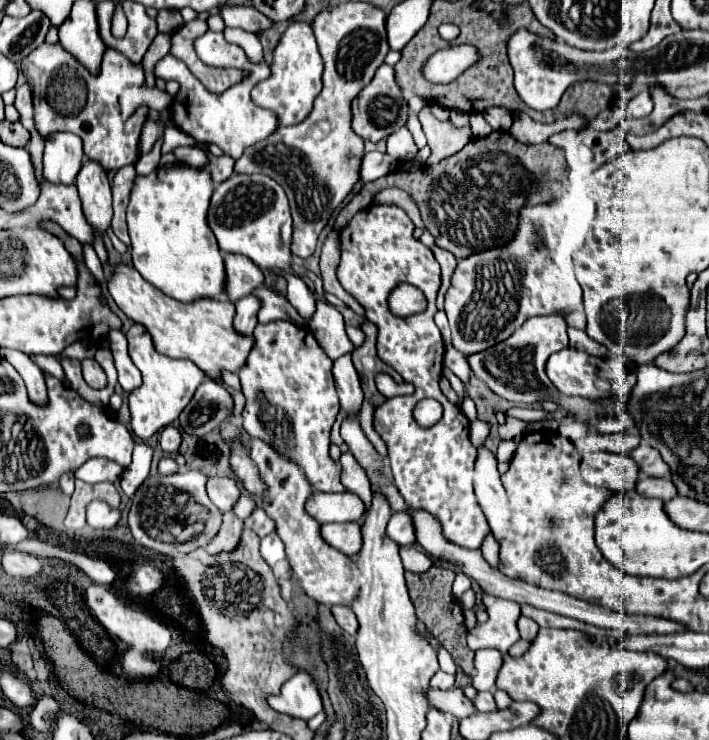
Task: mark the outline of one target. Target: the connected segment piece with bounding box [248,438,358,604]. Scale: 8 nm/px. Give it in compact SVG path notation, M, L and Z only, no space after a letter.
M250 438L250 458L258 466L258 474L266 484L262 508L276 522L276 532L286 544L286 558L298 578L302 590L322 604L348 604L358 592L358 568L354 562L324 542L320 536L320 522L316 522L304 508L306 500L314 494L314 488L306 480L302 468L288 456L276 452L270 444L258 438Z

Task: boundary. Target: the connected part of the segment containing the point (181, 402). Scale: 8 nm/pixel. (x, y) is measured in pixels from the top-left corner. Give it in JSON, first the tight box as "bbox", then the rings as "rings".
{"bbox":[128,324,206,440],"rings":[[[132,324],[128,330],[128,356],[142,372],[142,386],[130,392],[132,432],[140,440],[148,440],[152,434],[160,432],[180,416],[180,412],[192,400],[196,388],[204,382],[206,374],[196,364],[190,364],[190,360],[170,360],[168,356],[156,352],[152,338],[142,324]]]}

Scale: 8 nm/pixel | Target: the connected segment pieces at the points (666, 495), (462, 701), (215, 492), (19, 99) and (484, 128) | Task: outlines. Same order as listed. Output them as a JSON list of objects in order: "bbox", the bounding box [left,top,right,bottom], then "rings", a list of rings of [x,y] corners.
[{"bbox":[636,476,678,502],"rings":[[[644,476],[644,480],[638,480],[636,490],[648,498],[660,498],[664,502],[672,500],[678,494],[670,478],[652,478],[652,476]]]},{"bbox":[428,688,476,722],"rings":[[[452,688],[452,690],[430,690],[428,692],[428,702],[442,708],[446,718],[451,722],[451,716],[457,719],[466,718],[476,714],[476,708],[472,700],[468,700],[462,692],[462,688]]]},{"bbox":[206,476,242,510],"rings":[[[214,476],[208,480],[206,484],[208,488],[208,496],[210,500],[214,500],[214,504],[220,508],[220,510],[232,510],[236,500],[240,498],[242,490],[238,486],[238,482],[234,478],[226,478],[226,476]]]},{"bbox":[14,84,34,128],"rings":[[[22,84],[22,86],[16,88],[16,102],[14,102],[14,106],[20,112],[20,124],[24,128],[30,128],[34,110],[32,110],[32,90],[30,90],[28,84]]]},{"bbox":[470,112,492,136],"rings":[[[474,112],[474,114],[470,114],[470,128],[472,128],[472,134],[474,136],[488,136],[490,132],[492,132],[492,126],[482,118],[482,114],[478,114],[478,112]]]}]

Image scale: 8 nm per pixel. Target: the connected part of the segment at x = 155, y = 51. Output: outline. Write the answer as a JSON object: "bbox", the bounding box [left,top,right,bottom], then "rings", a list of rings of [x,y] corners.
{"bbox":[142,34,170,87],"rings":[[[158,34],[154,38],[154,42],[150,44],[144,60],[142,60],[142,66],[144,66],[145,72],[145,84],[148,87],[154,87],[156,85],[156,78],[154,75],[154,68],[158,60],[162,60],[166,54],[170,51],[170,34]]]}

